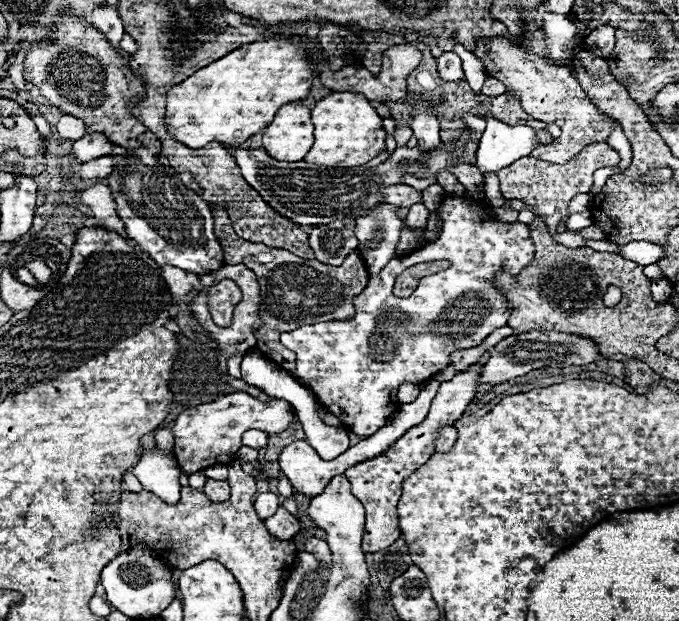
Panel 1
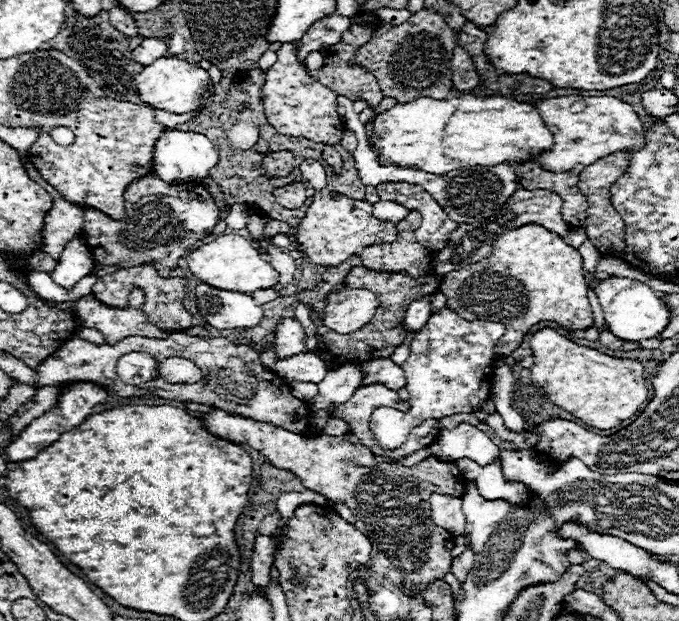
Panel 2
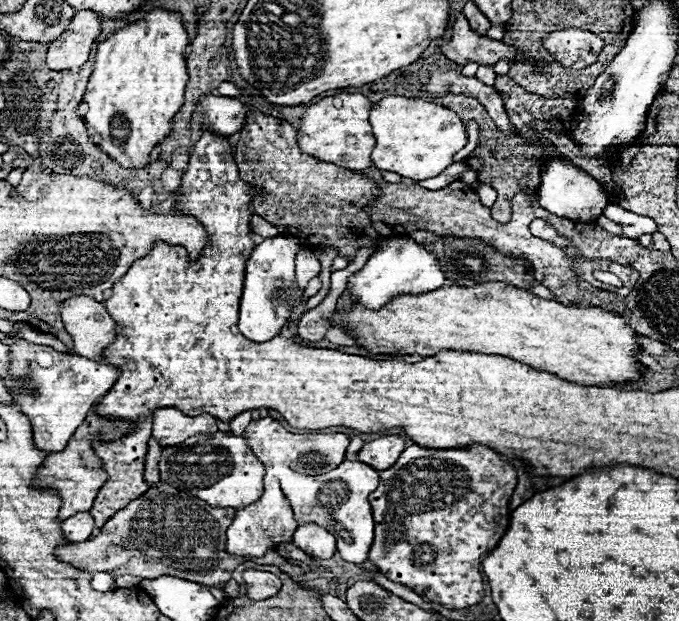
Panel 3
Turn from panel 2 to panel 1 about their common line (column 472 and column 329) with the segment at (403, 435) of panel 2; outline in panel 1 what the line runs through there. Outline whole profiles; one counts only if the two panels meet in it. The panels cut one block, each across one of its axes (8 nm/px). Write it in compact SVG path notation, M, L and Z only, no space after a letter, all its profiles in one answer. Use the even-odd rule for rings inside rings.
M446 194L438 206L438 214L442 218L440 236L434 242L418 248L414 254L392 258L378 274L374 274L364 292L354 298L356 316L352 320L308 324L280 336L280 342L298 356L294 370L296 380L300 384L306 384L314 392L318 402L322 402L330 414L338 416L358 436L372 436L376 430L380 430L380 426L388 424L390 414L398 408L396 392L402 382L426 382L430 376L438 374L450 364L452 352L480 346L488 334L492 334L500 326L506 326L512 306L506 302L506 296L500 292L500 288L492 286L492 280L498 272L518 276L520 270L534 260L536 246L530 238L528 226L522 222L498 220L494 216L494 208L488 202L470 206L462 196ZM432 260L450 260L452 266L448 270L422 278L410 298L398 298L392 294L394 278L400 272L414 264Z

